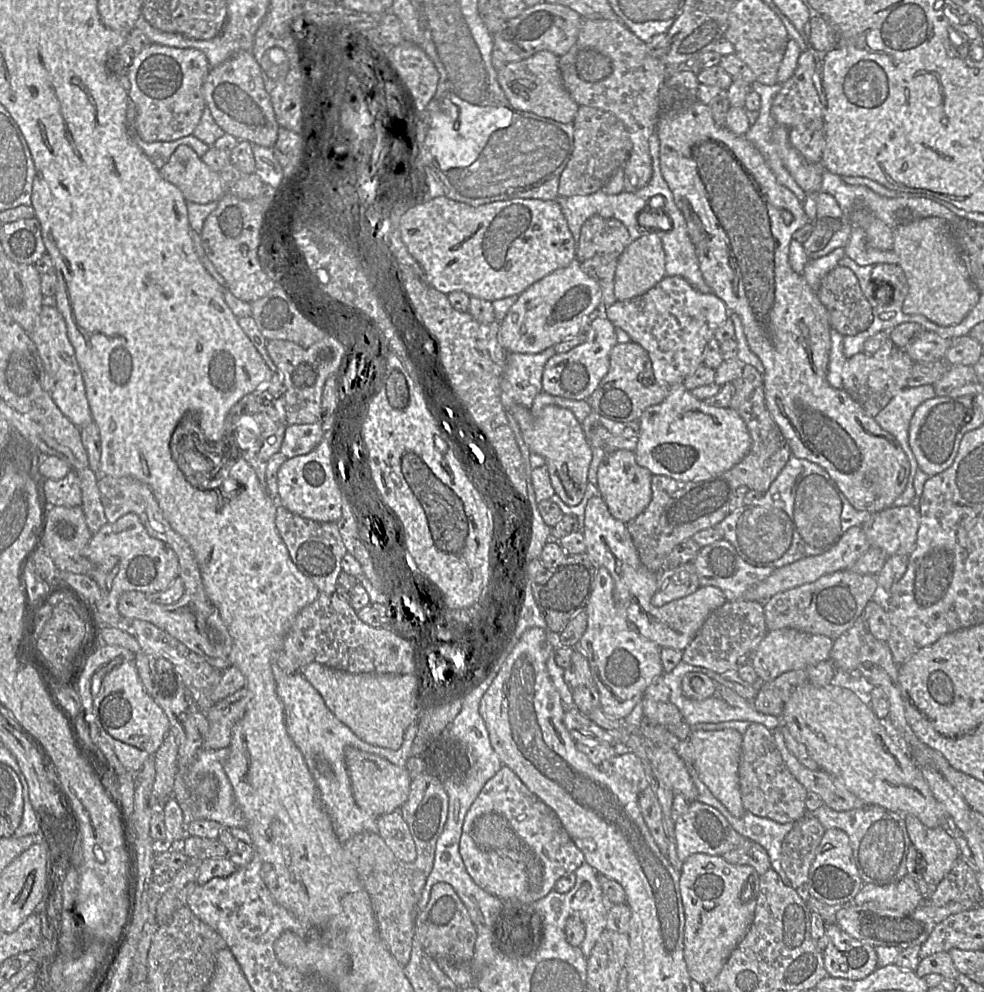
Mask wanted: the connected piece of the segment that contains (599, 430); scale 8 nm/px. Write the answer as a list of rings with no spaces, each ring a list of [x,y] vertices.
[[[601,417],[589,440],[593,448],[593,457],[588,471],[588,483],[596,486],[598,467],[608,453],[616,450],[634,452],[639,433],[639,421],[620,423]]]

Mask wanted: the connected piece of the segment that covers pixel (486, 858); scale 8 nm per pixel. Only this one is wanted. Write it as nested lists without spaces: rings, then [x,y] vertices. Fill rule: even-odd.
[[[504,765],[485,783],[477,798],[470,806],[462,826],[459,841],[459,852],[466,871],[475,883],[477,883],[487,893],[501,899],[502,901],[517,901],[518,904],[532,904],[545,897],[553,890],[554,884],[558,879],[568,873],[575,872],[575,870],[585,862],[583,852],[571,839],[556,813],[534,793],[532,793],[510,768]]]

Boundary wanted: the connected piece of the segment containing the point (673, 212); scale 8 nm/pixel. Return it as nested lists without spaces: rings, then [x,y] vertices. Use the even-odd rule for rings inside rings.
[[[665,180],[661,181],[661,191],[662,191],[662,200],[664,203],[664,210],[667,216],[662,213],[661,207],[657,207],[659,213],[655,209],[649,207],[639,207],[638,215],[641,213],[645,213],[647,215],[654,215],[655,218],[659,218],[662,220],[663,226],[667,227],[667,230],[656,231],[656,233],[660,236],[662,241],[663,249],[665,252],[665,273],[666,276],[679,276],[685,279],[693,288],[698,290],[703,294],[710,294],[711,289],[706,284],[702,273],[699,269],[698,258],[696,255],[695,247],[690,240],[690,237],[687,232],[687,226],[685,218],[677,207],[673,194],[669,189]]]

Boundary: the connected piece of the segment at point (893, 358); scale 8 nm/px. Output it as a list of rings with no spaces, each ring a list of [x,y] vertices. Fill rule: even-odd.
[[[904,349],[879,351],[874,354],[861,352],[848,358],[842,370],[842,389],[847,392],[864,410],[875,417],[891,399],[908,385],[913,361]]]

